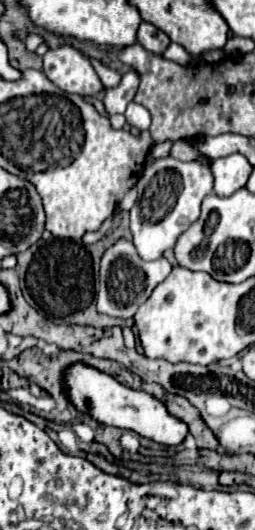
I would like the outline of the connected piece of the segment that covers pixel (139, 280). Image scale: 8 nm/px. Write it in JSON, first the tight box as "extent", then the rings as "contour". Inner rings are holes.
{"extent":[98,240,172,318],"contour":[[[116,240],[102,256],[100,262],[100,286],[98,286],[98,312],[114,316],[114,318],[132,318],[136,314],[136,310],[140,308],[140,304],[144,304],[150,294],[154,292],[154,288],[170,274],[172,264],[162,256],[154,262],[144,262],[132,240]]]}

